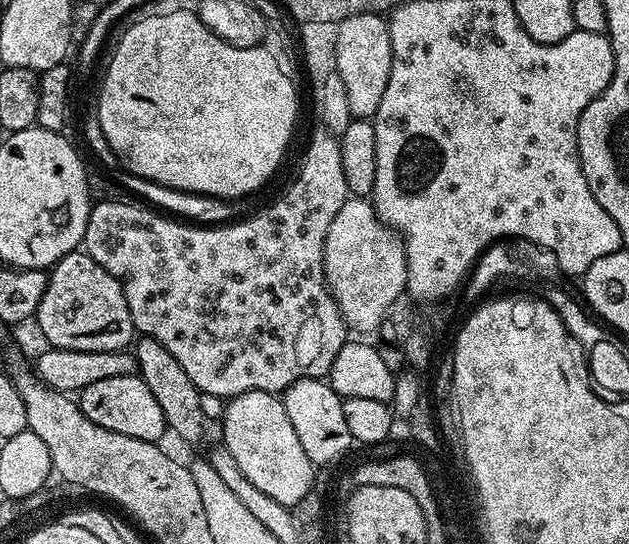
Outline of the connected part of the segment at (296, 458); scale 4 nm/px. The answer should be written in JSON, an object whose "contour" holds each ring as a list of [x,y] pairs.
{"contour":[[[259,390],[236,395],[225,403],[220,425],[221,441],[228,452],[232,452],[232,460],[236,460],[244,476],[248,476],[260,492],[294,508],[310,490],[315,489],[316,467],[308,460],[308,452],[304,452],[296,431],[292,429],[292,420],[288,420],[288,412],[284,412],[279,395]]]}

